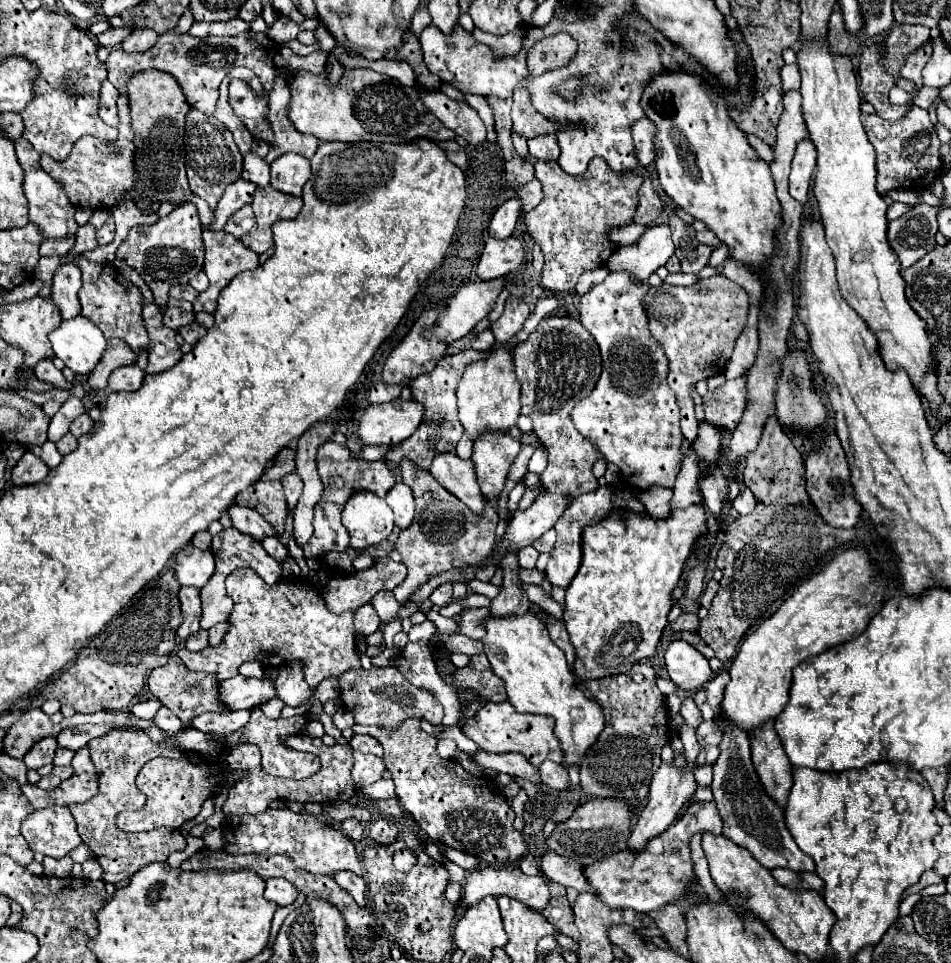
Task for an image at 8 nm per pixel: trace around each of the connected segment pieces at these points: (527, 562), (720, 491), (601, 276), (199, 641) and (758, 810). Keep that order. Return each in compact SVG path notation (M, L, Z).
M527 546L527 548L519 550L517 556L519 556L519 566L521 566L521 568L533 568L539 552L537 552L533 546Z
M721 468L717 470L707 470L709 476L703 480L701 484L701 492L703 492L703 502L705 506L711 510L711 514L715 518L721 516L723 506L727 504L727 480L721 472Z
M601 264L601 268L595 268L595 270L589 270L589 272L583 272L581 274L581 278L579 278L579 282L577 282L577 294L581 296L583 292L587 292L587 288L591 288L591 284L599 284L599 282L603 282L605 278L607 278L607 272L609 268L607 268L607 264Z
M197 630L195 634L189 636L189 640L185 642L185 648L191 650L191 652L197 652L197 650L203 650L203 648L209 648L209 634L207 630Z
M731 728L725 732L719 744L719 758L715 762L715 776L713 776L713 798L717 810L723 818L723 836L733 840L735 844L747 848L765 868L789 868L793 872L813 872L813 860L799 850L795 840L789 836L785 826L783 808L765 792L755 766L751 762L751 748L749 738L745 736L743 728Z

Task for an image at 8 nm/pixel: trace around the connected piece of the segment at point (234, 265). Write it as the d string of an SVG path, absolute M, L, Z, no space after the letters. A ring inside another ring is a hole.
M203 232L203 244L205 244L205 274L209 276L209 288L201 292L193 302L193 312L215 312L217 298L221 290L241 272L255 270L259 266L259 254L251 252L249 248L243 248L241 240L227 232Z

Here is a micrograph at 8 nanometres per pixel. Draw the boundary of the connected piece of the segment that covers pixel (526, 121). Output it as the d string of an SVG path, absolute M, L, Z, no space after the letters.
M517 88L517 90L514 90L512 100L512 129L517 134L521 134L525 138L533 138L537 134L549 134L549 132L555 134L559 128L563 128L563 126L557 126L557 124L549 122L547 118L539 116L531 108L529 92L525 88Z

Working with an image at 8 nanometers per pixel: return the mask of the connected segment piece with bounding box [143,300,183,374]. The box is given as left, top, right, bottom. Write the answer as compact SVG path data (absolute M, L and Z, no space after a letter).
M143 300L143 322L151 338L149 348L149 364L147 372L159 374L173 368L181 360L181 350L175 340L177 332L163 324L163 312L151 300Z

